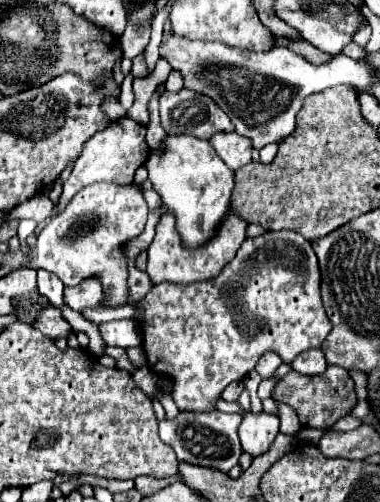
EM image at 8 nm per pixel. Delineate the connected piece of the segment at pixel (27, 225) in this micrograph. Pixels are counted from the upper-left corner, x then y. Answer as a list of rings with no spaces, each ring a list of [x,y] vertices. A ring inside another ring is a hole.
[[[19,220],[19,240],[21,240],[21,246],[23,246],[23,248],[27,248],[25,238],[27,238],[31,232],[35,232],[35,230],[37,230],[37,222],[33,222],[33,220]]]

